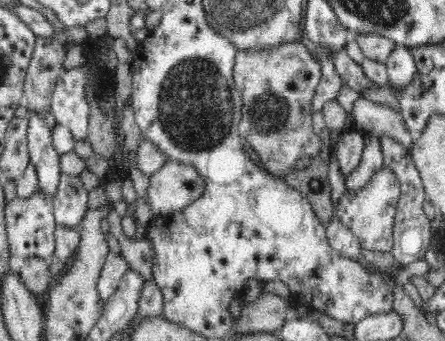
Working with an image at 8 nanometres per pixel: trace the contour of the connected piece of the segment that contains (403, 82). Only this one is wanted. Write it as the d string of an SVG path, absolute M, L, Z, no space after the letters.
M396 45L385 66L388 68L388 86L396 91L401 91L418 73L411 50Z

